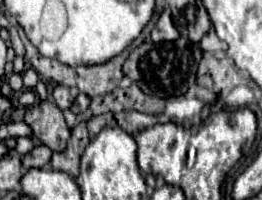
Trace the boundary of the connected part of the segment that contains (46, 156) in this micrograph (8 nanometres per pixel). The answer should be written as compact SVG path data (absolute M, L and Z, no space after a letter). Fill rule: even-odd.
M36 146L32 152L24 154L22 156L22 166L28 170L28 168L42 168L50 162L50 154L52 150L48 150L48 146Z

